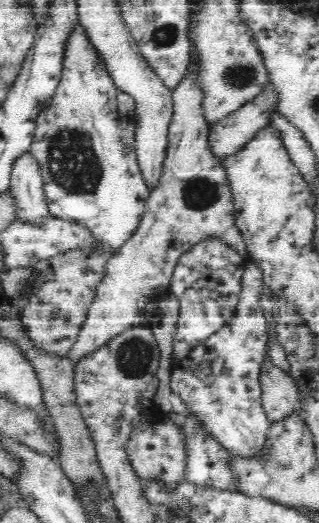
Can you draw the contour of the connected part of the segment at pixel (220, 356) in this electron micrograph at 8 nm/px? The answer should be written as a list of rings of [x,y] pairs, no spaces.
[[[248,259],[242,269],[243,281],[241,289],[241,302],[238,307],[238,315],[220,331],[210,336],[210,339],[202,345],[197,345],[181,359],[175,361],[171,373],[171,391],[179,393],[186,402],[187,409],[197,413],[204,419],[204,425],[212,435],[231,453],[242,459],[254,458],[254,460],[269,460],[271,443],[269,442],[269,431],[272,424],[268,421],[263,408],[263,387],[261,379],[261,367],[267,357],[266,323],[267,317],[262,306],[264,299],[263,289],[264,270],[256,266],[255,261]]]

